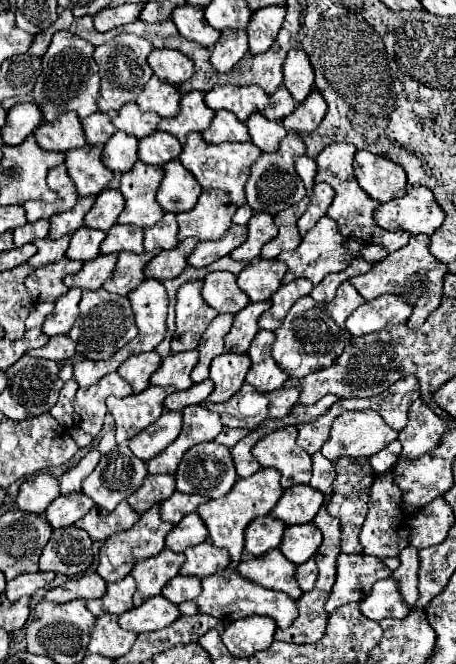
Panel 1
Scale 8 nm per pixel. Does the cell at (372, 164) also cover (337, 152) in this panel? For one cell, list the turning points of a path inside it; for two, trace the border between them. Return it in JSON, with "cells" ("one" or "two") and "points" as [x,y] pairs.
{"cells":"two","points":[[357,150],[353,160],[354,175],[356,176],[356,179],[358,180],[360,187],[373,200],[379,202],[379,204]]}

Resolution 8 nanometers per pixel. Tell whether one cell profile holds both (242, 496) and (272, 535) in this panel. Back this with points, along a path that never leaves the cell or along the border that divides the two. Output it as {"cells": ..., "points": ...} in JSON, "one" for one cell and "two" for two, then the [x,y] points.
{"cells":"two","points":[[244,555],[244,531],[246,530],[246,527],[254,519],[272,513]]}

